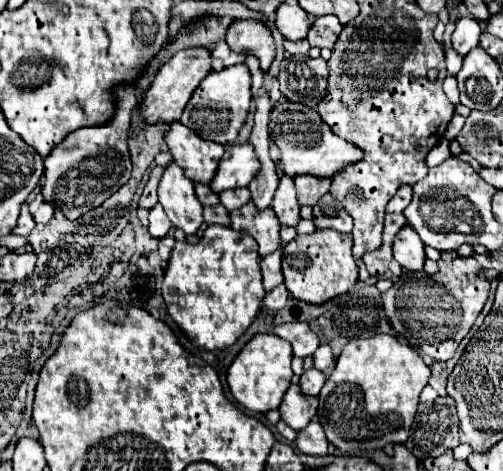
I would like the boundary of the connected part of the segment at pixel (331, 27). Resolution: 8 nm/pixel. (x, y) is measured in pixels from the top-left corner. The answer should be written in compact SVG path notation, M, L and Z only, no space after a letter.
M332 16L316 18L312 24L312 30L308 32L308 42L310 46L318 46L318 48L332 48L340 30L342 30L342 24L336 18Z

